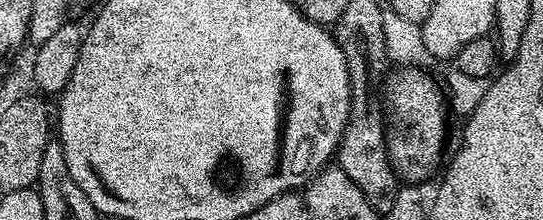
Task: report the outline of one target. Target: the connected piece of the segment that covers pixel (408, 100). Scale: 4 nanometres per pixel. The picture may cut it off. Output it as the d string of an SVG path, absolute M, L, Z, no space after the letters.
M400 67L396 74L388 81L388 109L386 105L386 136L388 139L388 157L392 160L392 169L396 172L397 178L404 183L424 183L428 176L436 169L436 164L440 161L440 156L444 153L444 136L448 133L448 117L450 118L449 108L446 106L446 93L436 86L435 81L428 73L423 73L420 67Z

